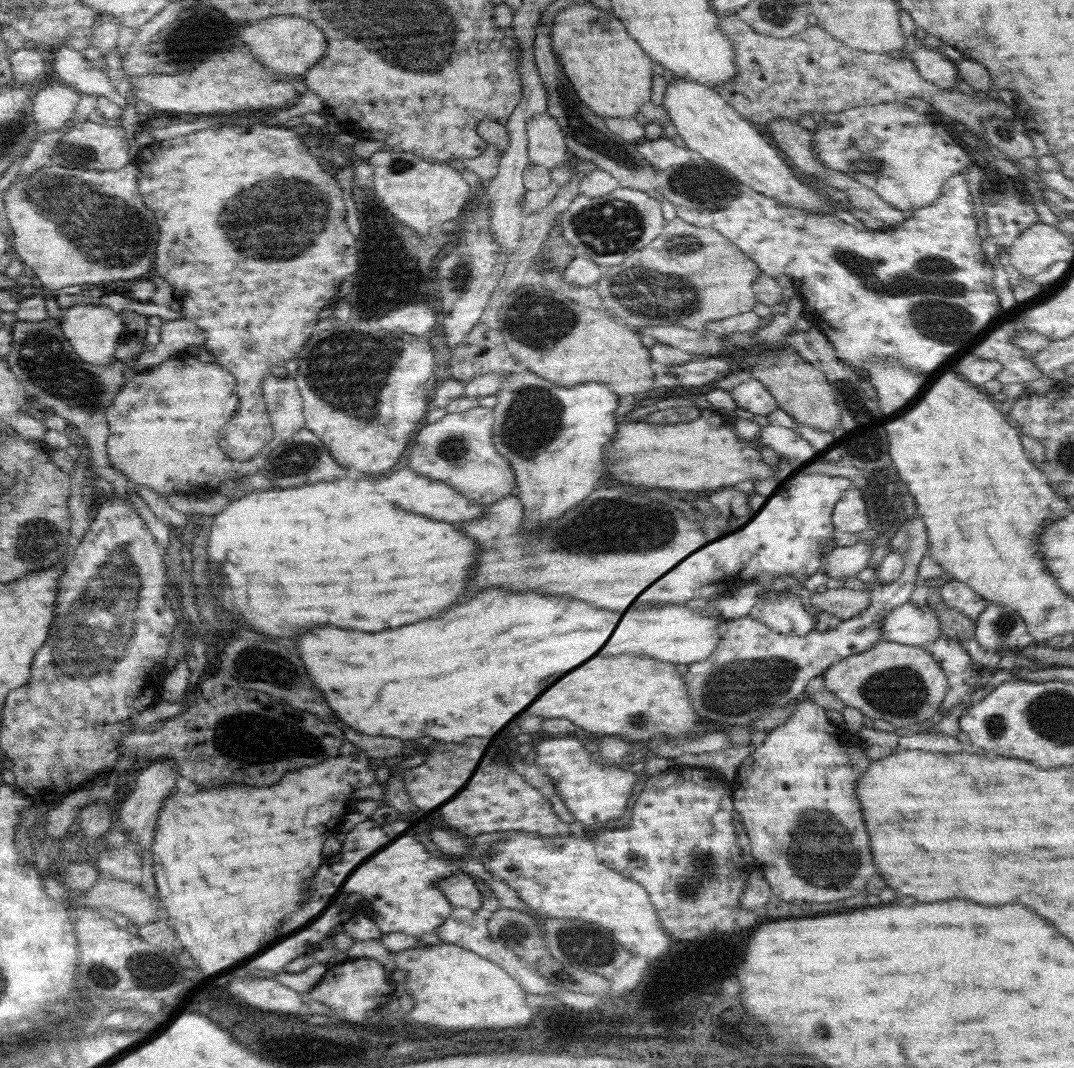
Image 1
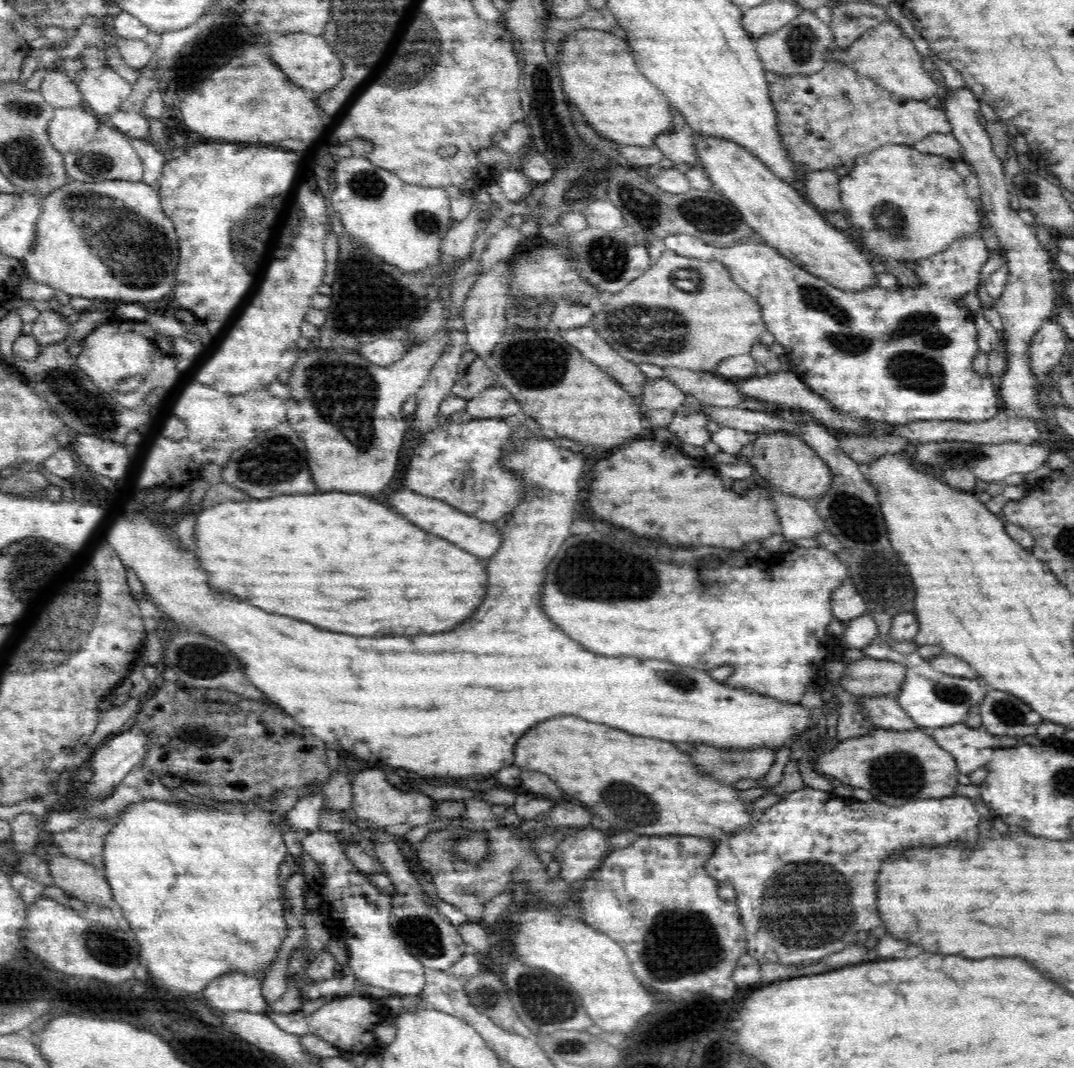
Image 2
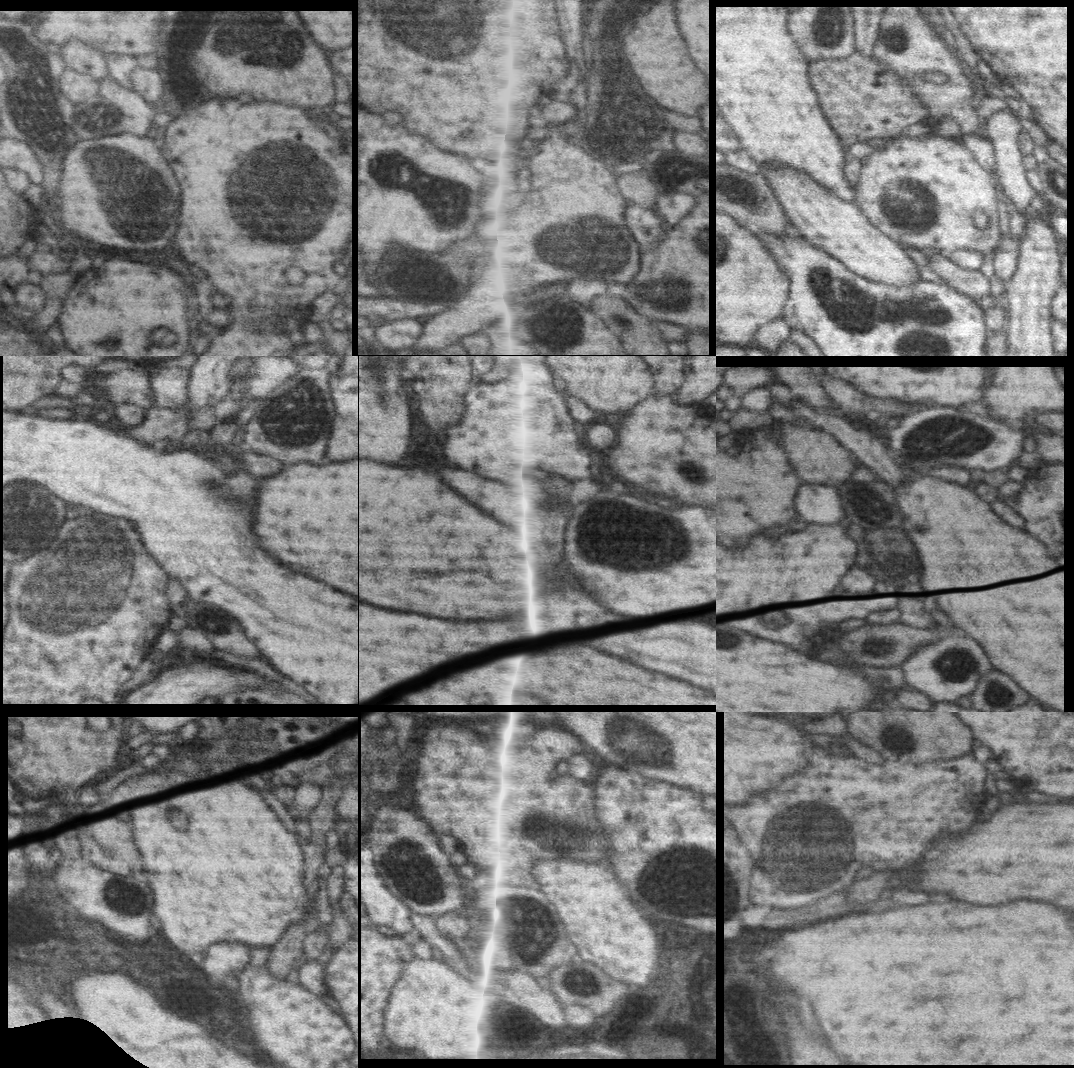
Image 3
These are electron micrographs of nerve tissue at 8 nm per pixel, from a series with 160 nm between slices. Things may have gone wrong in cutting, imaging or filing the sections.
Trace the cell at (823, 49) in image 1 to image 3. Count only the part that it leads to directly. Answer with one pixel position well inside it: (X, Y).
(862, 98)

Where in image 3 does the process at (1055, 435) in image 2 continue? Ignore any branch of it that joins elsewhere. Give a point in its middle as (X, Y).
(941, 435)

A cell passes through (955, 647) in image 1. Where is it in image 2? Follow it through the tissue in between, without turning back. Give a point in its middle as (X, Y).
(1032, 786)

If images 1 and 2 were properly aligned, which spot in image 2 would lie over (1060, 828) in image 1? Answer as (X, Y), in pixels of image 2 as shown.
(1057, 891)

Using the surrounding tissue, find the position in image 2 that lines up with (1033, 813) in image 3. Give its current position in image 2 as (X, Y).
(1034, 860)

